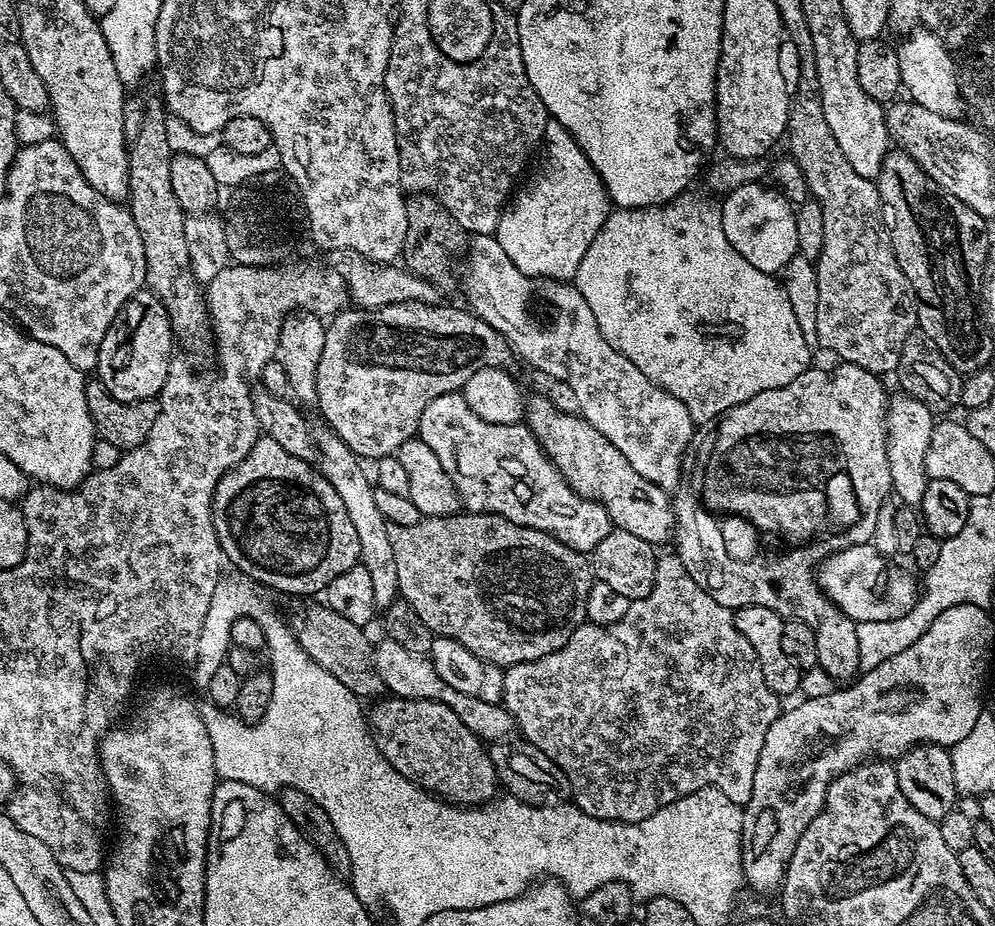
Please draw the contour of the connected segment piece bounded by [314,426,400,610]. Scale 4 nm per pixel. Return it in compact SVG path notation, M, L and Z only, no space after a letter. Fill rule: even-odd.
M320 426L314 432L316 438L316 451L318 453L318 468L323 472L330 486L338 490L338 498L342 498L342 506L346 506L346 514L350 514L350 522L354 525L354 531L358 533L360 543L359 564L366 566L370 573L370 579L374 585L374 602L377 609L385 610L391 607L400 596L398 586L398 565L394 563L394 549L390 547L389 522L382 518L378 506L374 502L376 488L373 481L364 473L365 465L361 457L355 456L338 438L335 432L327 426ZM361 464L361 465L360 465ZM369 480L369 481L368 481Z

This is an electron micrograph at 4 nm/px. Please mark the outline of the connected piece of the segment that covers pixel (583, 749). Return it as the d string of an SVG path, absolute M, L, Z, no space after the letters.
M675 554L663 557L656 569L654 590L641 600L633 600L630 610L618 622L605 628L600 624L583 623L570 634L570 642L562 646L562 650L554 650L546 658L538 658L534 662L522 662L504 669L503 705L511 714L519 735L533 744L550 762L554 762L566 774L572 784L571 799L576 807L581 808L599 820L617 820L623 824L642 822L650 818L662 806L674 802L678 798L688 796L700 788L717 788L730 798L730 802L745 805L750 802L750 790L754 790L754 770L758 770L758 754L762 754L762 742L766 742L766 730L775 722L782 711L781 697L775 696L766 686L766 678L762 678L762 666L758 666L758 658L754 654L754 646L742 638L736 625L733 609L722 606L710 598L710 594L694 578L690 578L689 567L685 561Z

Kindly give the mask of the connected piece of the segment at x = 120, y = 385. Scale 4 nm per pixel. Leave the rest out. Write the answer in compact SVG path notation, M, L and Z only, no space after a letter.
M147 290L138 291L125 302L110 326L106 338L102 338L102 346L98 350L98 362L94 369L95 375L106 386L106 390L110 390L110 394L122 402L157 399L168 373L174 368L172 344L174 345L172 323L166 314L166 306L162 306L162 302L154 293Z

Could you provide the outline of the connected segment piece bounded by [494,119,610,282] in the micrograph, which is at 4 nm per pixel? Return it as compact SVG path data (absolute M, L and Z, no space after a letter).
M554 119L548 121L539 156L540 165L533 170L532 177L524 184L524 189L521 192L519 189L501 212L494 235L502 250L506 250L506 258L510 258L510 262L514 262L514 266L518 266L522 274L533 278L568 282L575 277L582 262L582 254L590 250L590 242L594 242L598 230L608 220L608 191L574 137Z

